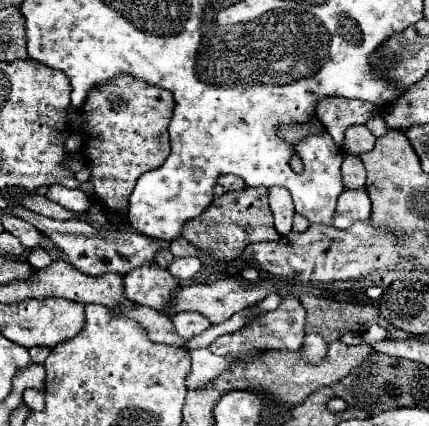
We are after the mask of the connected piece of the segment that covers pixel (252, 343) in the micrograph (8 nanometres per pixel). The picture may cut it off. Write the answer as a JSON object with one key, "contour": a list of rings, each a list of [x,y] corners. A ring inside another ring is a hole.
{"contour":[[[285,294],[283,296],[283,302],[279,304],[277,310],[273,312],[267,312],[259,318],[259,322],[253,322],[251,326],[245,326],[243,330],[237,330],[237,332],[231,332],[231,334],[223,334],[219,336],[211,346],[209,350],[219,354],[219,356],[233,356],[233,358],[239,358],[251,350],[267,350],[267,348],[277,348],[277,350],[299,350],[301,344],[303,344],[303,324],[305,324],[305,310],[301,306],[301,302],[291,296],[291,294]]]}

